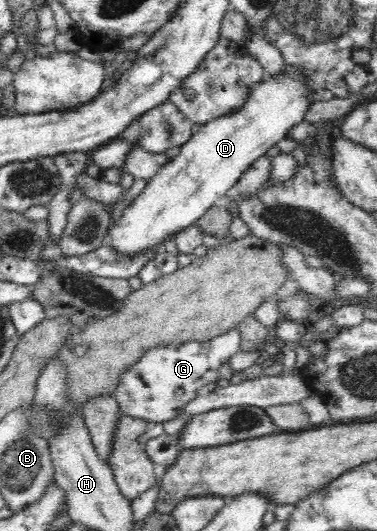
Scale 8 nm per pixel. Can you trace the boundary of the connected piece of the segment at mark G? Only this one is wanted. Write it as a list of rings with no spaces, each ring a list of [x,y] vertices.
[[[238,328],[224,332],[212,340],[188,342],[182,345],[157,347],[144,354],[140,361],[122,376],[116,398],[124,415],[140,418],[151,425],[164,424],[180,416],[184,406],[207,391],[219,380],[218,370],[240,350],[241,332]]]

